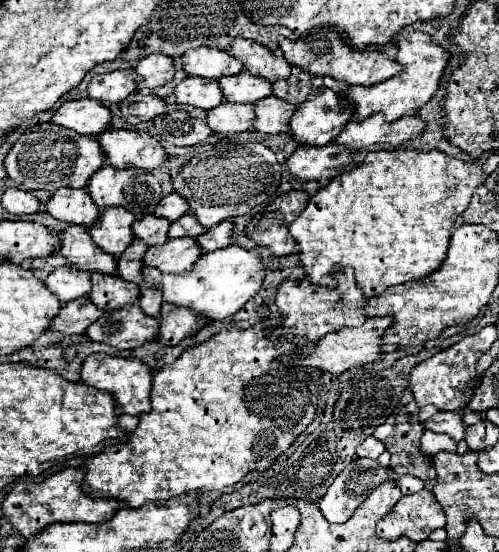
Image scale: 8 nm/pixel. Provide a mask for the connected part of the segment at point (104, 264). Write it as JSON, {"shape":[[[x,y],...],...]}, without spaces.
{"shape":[[[71,225],[61,233],[61,249],[53,253],[53,271],[61,267],[61,257],[77,269],[99,271],[105,275],[117,273],[117,257],[109,253],[105,255],[105,251],[93,243],[91,235],[81,225]]]}

